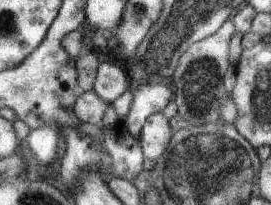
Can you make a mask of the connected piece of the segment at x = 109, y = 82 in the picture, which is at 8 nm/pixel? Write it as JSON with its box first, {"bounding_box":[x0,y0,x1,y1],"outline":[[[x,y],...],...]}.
{"bounding_box":[91,61,129,103],"outline":[[[102,61],[95,72],[91,91],[95,92],[101,100],[112,103],[128,89],[127,86],[129,82],[127,82],[125,72],[113,62]]]}

